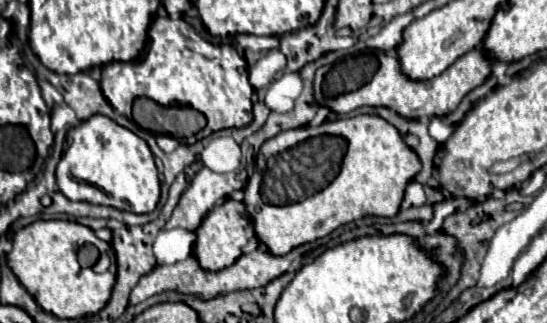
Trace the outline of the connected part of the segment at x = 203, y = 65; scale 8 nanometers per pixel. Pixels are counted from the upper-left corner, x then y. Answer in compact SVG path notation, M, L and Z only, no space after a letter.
M157 17L153 20L149 32L150 48L144 58L140 60L130 60L130 62L110 62L102 66L102 80L100 88L112 108L124 116L130 118L130 108L134 98L138 96L148 96L154 102L162 106L176 106L176 104L186 104L202 112L208 120L206 127L193 137L194 143L200 138L210 136L216 130L224 128L244 128L252 122L252 94L254 88L248 82L248 65L243 56L236 54L233 45L213 45L202 40L200 35L184 19L172 20L169 17Z

